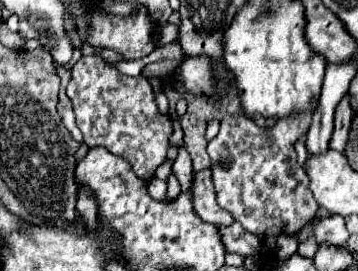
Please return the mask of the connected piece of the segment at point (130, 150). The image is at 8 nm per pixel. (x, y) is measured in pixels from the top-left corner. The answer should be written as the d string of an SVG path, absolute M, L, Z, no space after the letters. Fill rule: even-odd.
M92 55L80 57L80 61L72 67L72 79L66 91L72 99L76 123L84 135L84 143L88 147L102 145L110 153L126 157L134 173L140 179L150 181L156 169L166 161L168 137L174 129L170 117L158 111L148 79L144 75L128 77L112 63Z

